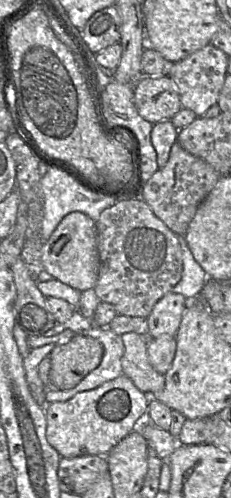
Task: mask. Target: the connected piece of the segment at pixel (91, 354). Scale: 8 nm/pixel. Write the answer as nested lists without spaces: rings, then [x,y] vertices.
[[[76,335],[69,342],[56,345],[48,357],[51,361],[50,383],[59,390],[69,390],[76,387],[89,373],[99,366],[103,357],[103,346],[94,338]]]

